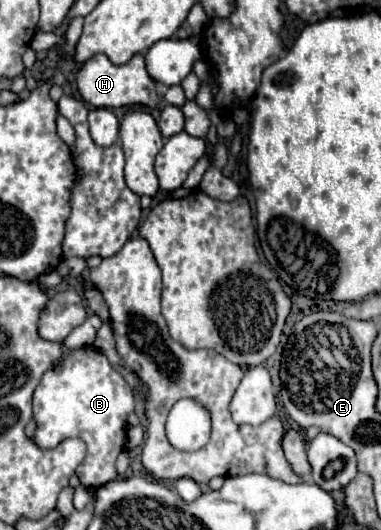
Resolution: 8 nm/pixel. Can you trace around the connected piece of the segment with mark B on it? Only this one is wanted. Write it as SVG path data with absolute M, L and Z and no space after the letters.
M92 346L72 350L42 376L34 390L34 442L40 448L48 448L48 444L60 444L66 438L84 440L88 454L76 468L76 476L82 486L100 488L118 476L114 464L124 450L126 418L134 412L134 406L132 388L104 354Z

